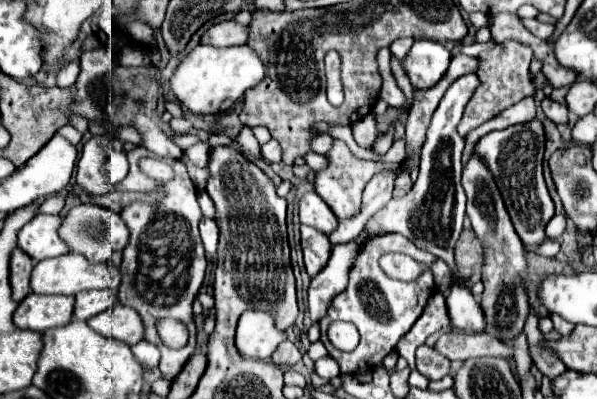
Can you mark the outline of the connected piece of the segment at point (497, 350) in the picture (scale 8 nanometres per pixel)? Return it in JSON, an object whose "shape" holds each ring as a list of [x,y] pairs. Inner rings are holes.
{"shape":[[[448,332],[438,338],[434,348],[450,360],[466,360],[476,356],[500,356],[508,360],[514,356],[514,346],[494,338],[492,334]]]}

